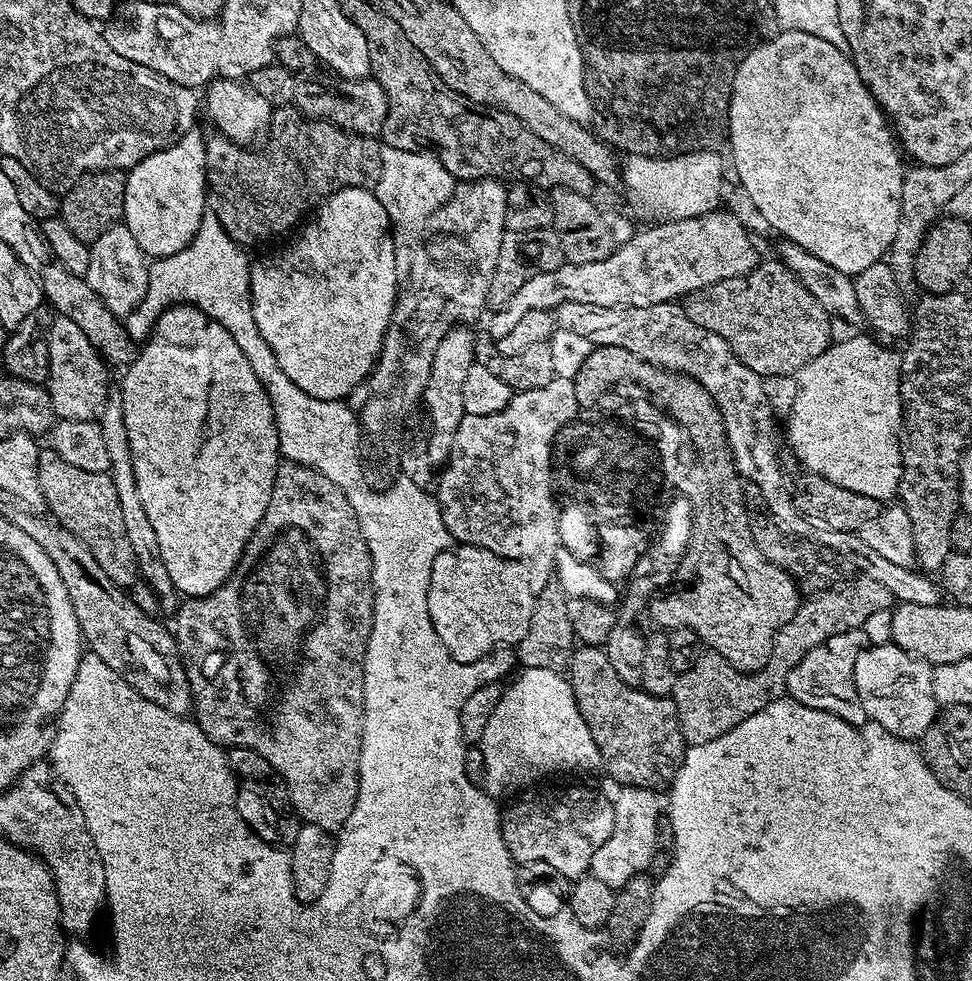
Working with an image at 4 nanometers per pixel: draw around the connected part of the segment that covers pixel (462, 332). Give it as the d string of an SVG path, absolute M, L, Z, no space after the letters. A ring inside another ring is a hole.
M468 326L451 328L442 338L434 354L434 366L430 366L430 382L426 382L422 404L423 407L428 407L426 447L433 466L443 466L448 463L450 446L454 446L454 434L458 430L458 422L462 422L464 417L462 389L466 383L466 374L470 374L470 366L477 359L476 344L472 341L472 330Z

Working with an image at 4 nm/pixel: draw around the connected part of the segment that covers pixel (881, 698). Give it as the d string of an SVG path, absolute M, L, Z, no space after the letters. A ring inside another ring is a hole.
M875 644L864 648L862 654L858 654L858 662L854 662L854 686L868 719L876 717L893 732L908 736L920 734L929 717L938 713L932 681L933 665L911 656L897 644Z

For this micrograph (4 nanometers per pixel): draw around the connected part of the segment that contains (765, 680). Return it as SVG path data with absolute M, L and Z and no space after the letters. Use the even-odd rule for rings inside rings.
M859 574L853 575L853 577L853 580L845 579L833 588L826 589L825 592L809 595L801 603L794 618L790 618L790 622L786 622L786 626L782 626L778 630L778 634L772 639L770 658L766 662L766 666L762 666L758 671L739 672L733 664L726 662L726 658L722 658L716 652L706 650L700 655L698 662L694 662L694 666L690 666L690 670L679 673L676 685L672 687L671 697L678 710L678 726L682 730L685 745L714 742L719 736L728 735L730 730L734 730L734 726L738 726L742 722L746 722L746 718L758 714L758 710L766 707L771 700L785 695L790 670L794 666L798 666L798 662L802 662L804 655L810 650L814 650L814 646L822 646L822 642L826 642L826 638L834 638L834 634L846 634L855 628L864 628L871 616L878 615L887 604L893 603L886 586L874 582L874 578L866 578Z

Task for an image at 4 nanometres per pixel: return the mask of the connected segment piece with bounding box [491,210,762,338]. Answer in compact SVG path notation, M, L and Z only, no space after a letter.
M717 210L708 212L704 216L695 216L694 218L686 218L685 220L670 220L667 222L656 222L651 226L644 226L641 232L636 232L624 245L617 247L602 262L586 262L585 264L563 263L554 270L546 270L542 274L534 274L534 278L530 278L530 282L526 282L520 289L518 294L514 294L514 298L510 298L510 302L506 302L506 306L495 309L492 315L492 332L493 337L499 338L510 334L510 330L518 322L522 322L522 318L526 318L526 314L530 314L534 310L555 310L562 302L586 302L594 306L654 306L655 304L666 304L669 302L679 301L681 298L687 297L689 294L698 291L700 288L710 286L719 280L726 278L734 278L735 276L745 276L750 270L754 270L757 264L761 263L762 256L756 253L756 244L752 241L752 236L748 233L748 228L735 216L732 212L724 212L725 210Z

